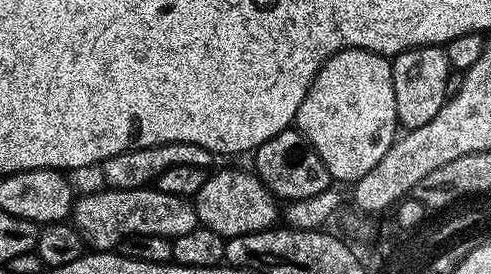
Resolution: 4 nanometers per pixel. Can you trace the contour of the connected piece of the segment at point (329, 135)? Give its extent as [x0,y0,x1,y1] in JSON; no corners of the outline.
[294,47,400,185]

